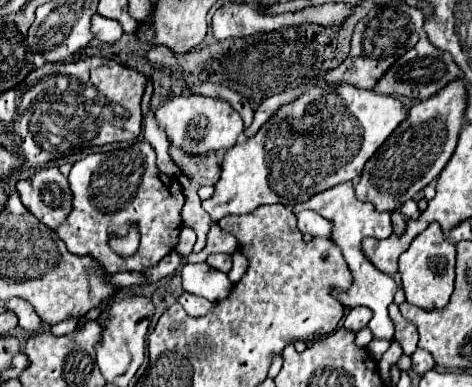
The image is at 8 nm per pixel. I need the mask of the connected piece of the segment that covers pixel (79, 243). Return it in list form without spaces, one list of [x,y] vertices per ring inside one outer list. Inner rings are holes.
[[[136,142],[134,146],[120,148],[112,154],[88,154],[86,158],[78,160],[70,174],[68,174],[70,190],[72,190],[72,212],[68,214],[66,224],[68,226],[58,226],[54,232],[64,240],[68,252],[76,256],[90,256],[98,262],[98,266],[104,268],[106,274],[116,274],[116,272],[126,272],[126,270],[144,270],[148,266],[154,266],[160,258],[166,254],[174,252],[178,246],[178,236],[180,236],[180,226],[182,226],[182,206],[184,206],[184,194],[182,186],[178,180],[172,180],[170,176],[164,176],[156,168],[156,152],[148,142]],[[130,224],[136,224],[140,230],[140,246],[132,258],[122,258],[108,246],[108,236],[118,234],[126,236],[126,228]]]

